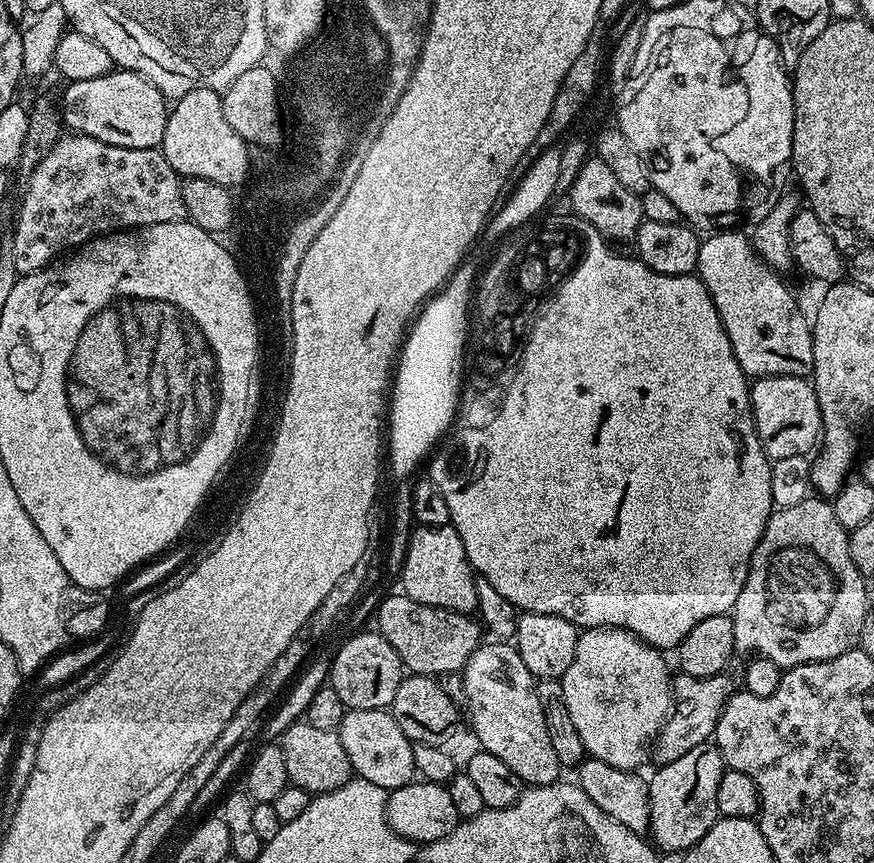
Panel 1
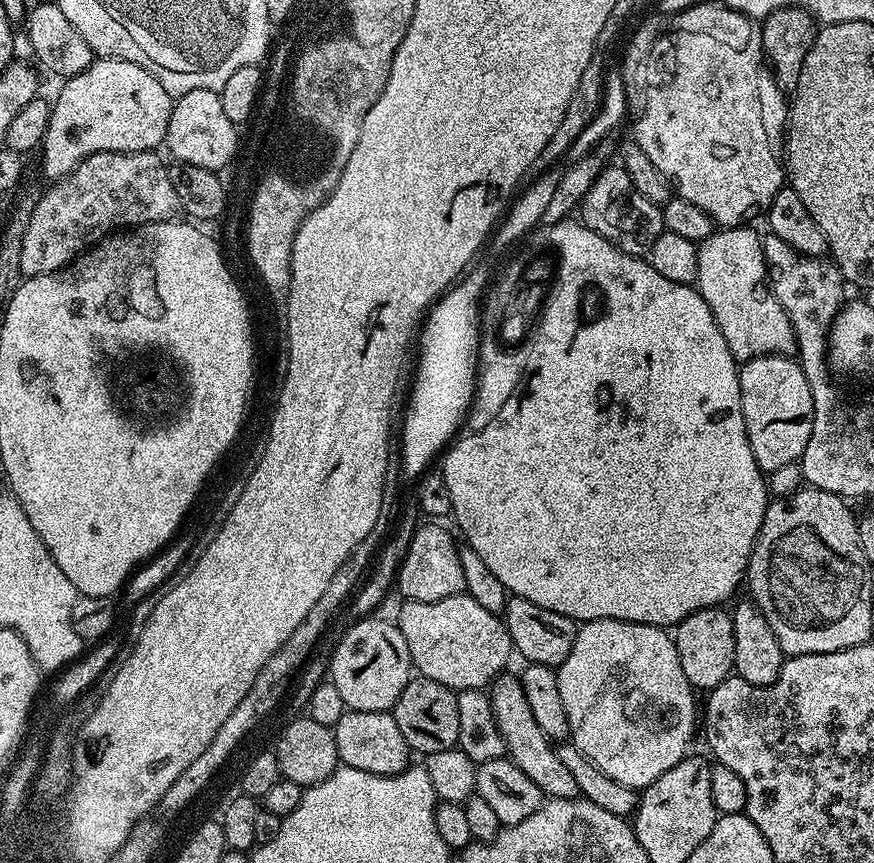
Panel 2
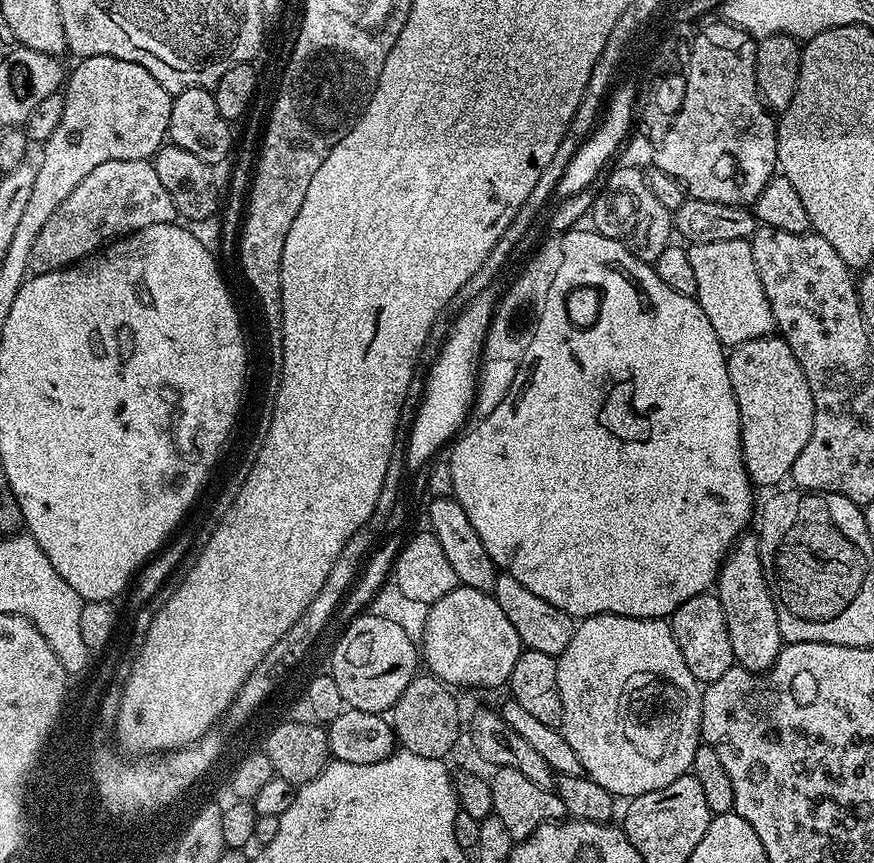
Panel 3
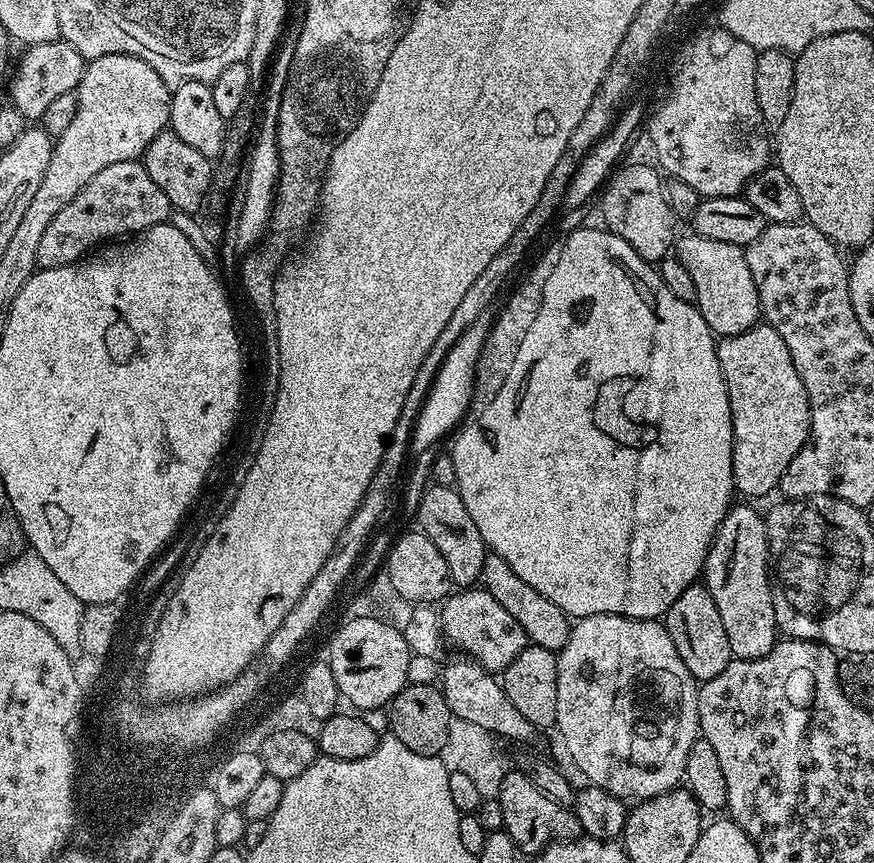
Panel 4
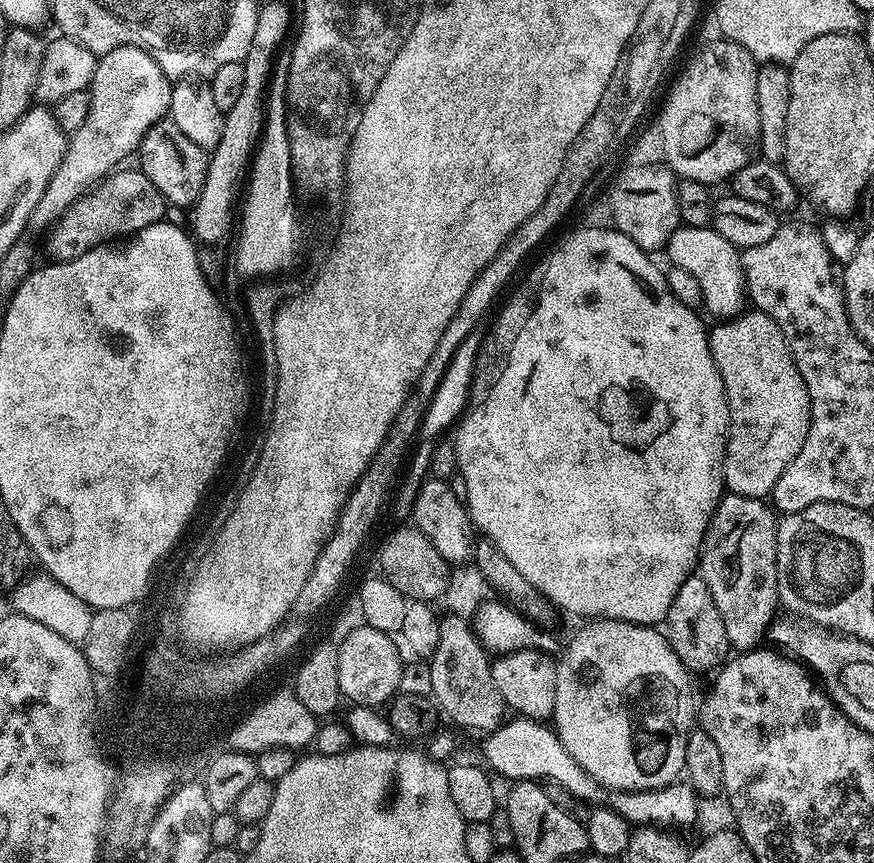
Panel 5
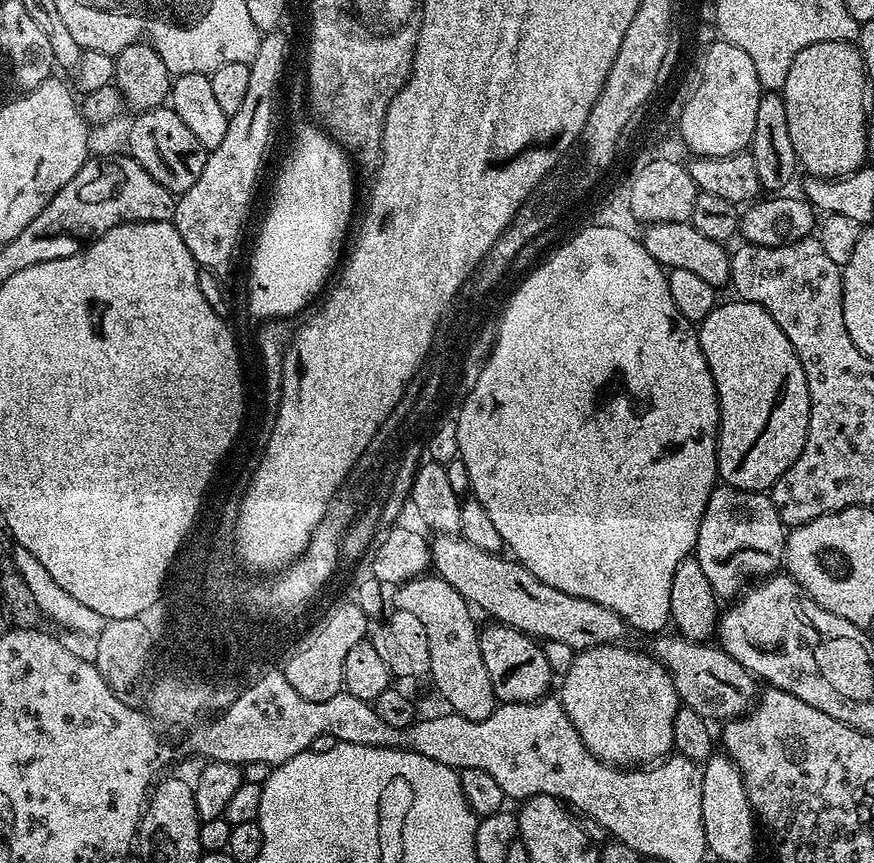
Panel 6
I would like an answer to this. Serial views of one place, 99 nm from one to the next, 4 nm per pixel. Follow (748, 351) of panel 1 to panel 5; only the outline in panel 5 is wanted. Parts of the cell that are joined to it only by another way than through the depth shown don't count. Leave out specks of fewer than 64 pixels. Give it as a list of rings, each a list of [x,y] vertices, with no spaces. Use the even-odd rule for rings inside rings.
[[[681,226],[670,234],[666,245],[668,264],[673,268],[681,268],[691,274],[702,286],[704,299],[703,311],[709,312],[712,318],[731,318],[739,316],[746,308],[746,289],[744,287],[744,271],[740,261],[741,249],[735,248],[722,234],[709,226],[706,228],[690,228]]]

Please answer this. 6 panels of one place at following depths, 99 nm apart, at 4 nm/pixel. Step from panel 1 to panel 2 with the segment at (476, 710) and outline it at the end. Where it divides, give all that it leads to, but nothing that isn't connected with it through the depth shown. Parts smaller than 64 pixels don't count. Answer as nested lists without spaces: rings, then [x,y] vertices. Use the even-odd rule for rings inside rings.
[[[502,674],[496,678],[490,690],[490,697],[495,722],[506,744],[509,759],[539,786],[545,797],[553,800],[575,799],[579,792],[574,777],[558,758],[556,748],[548,737],[542,734],[541,727],[534,720],[519,679],[515,675],[508,675]]]

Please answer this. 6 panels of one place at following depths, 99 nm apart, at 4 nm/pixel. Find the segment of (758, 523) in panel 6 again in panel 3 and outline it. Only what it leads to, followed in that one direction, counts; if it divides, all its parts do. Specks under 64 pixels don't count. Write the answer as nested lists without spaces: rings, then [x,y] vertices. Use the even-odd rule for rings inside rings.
[[[756,534],[748,535],[740,535],[725,556],[723,564],[720,565],[720,572],[716,576],[714,591],[722,602],[722,614],[726,614],[726,630],[730,630],[730,646],[734,650],[736,664],[751,672],[766,672],[774,666],[782,641],[778,630],[778,614],[774,610],[774,602],[760,561],[760,537]]]

